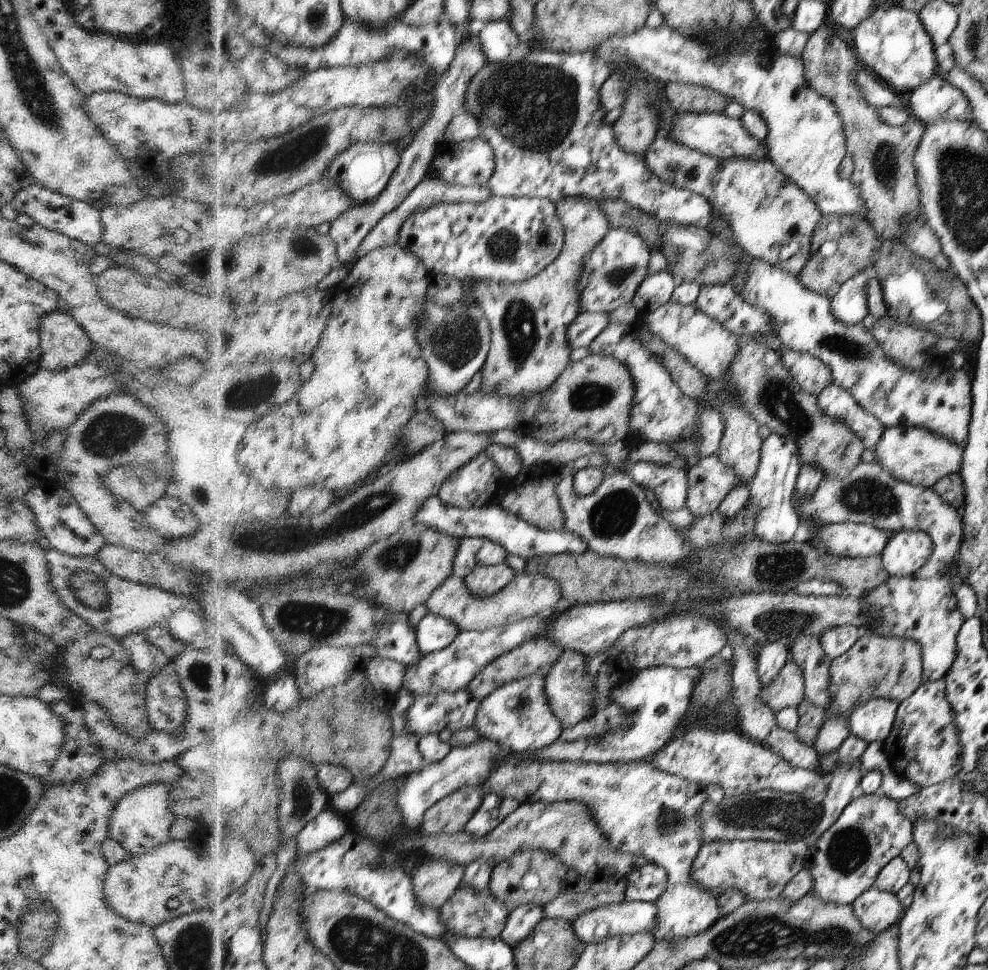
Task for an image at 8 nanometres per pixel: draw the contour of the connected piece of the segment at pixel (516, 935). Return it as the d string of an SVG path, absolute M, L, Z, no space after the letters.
M522 905L507 916L502 932L498 938L502 939L510 948L520 944L534 932L536 925L543 919L543 907L539 905Z

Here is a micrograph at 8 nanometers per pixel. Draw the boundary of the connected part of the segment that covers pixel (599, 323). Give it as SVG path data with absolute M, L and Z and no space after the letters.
M582 313L571 322L567 330L567 341L572 348L582 348L589 344L608 325L607 313Z

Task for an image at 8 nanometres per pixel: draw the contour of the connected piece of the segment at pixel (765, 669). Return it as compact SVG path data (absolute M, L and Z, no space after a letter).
M766 643L757 649L757 673L762 687L773 683L782 667L790 660L789 644Z

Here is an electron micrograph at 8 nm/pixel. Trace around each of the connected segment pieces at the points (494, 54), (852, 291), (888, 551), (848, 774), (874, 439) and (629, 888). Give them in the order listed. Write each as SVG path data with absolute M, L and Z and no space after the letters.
M506 19L488 21L476 35L487 62L506 63L512 48L519 43L517 33Z
M866 268L846 282L831 298L831 311L835 317L848 326L861 324L869 314L867 309L866 287L871 269Z
M902 529L890 534L881 559L890 576L914 574L934 554L934 540L926 531Z
M850 734L837 750L837 768L828 777L828 790L821 800L822 816L814 833L807 839L811 850L814 850L814 842L817 838L820 838L822 833L838 820L844 808L858 794L858 786L862 778L860 759L868 745L865 740Z
M834 382L817 398L820 410L826 416L844 420L843 423L858 438L863 439L865 448L874 450L886 432L886 428L875 415L864 410L849 391Z
M647 863L626 877L625 898L629 901L650 901L656 903L657 898L666 890L668 875L666 870L656 863Z

